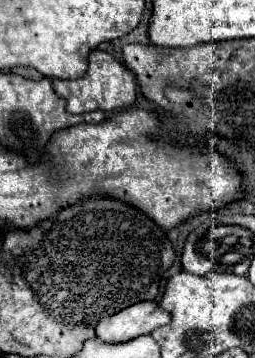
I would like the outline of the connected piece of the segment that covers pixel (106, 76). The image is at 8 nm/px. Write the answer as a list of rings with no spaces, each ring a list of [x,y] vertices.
[[[91,51],[89,69],[81,79],[53,81],[53,87],[55,87],[55,93],[61,99],[65,99],[67,113],[71,113],[71,115],[81,115],[81,113],[97,111],[97,109],[101,109],[101,111],[127,109],[137,99],[137,79],[135,79],[135,75],[105,51]]]

